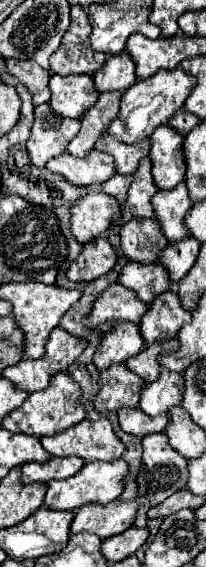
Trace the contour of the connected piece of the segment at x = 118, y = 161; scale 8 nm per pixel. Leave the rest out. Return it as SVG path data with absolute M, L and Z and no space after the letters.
M103 133L95 145L95 149L99 151L105 151L109 155L115 157L115 167L117 167L117 173L121 175L133 175L141 163L141 159L149 157L149 139L141 141L141 143L133 143L133 145L127 145L127 143L121 143L117 141L113 135L109 133Z

